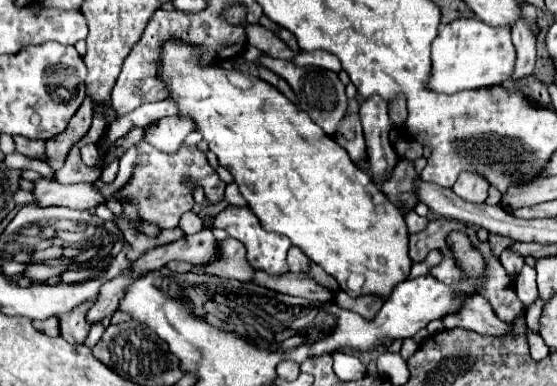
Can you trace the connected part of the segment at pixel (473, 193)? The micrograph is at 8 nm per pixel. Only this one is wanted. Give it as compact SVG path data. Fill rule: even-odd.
M461 172L453 192L463 198L465 202L473 202L473 204L481 204L487 198L487 190L489 190L489 182L485 182L481 176L475 176L471 172Z

